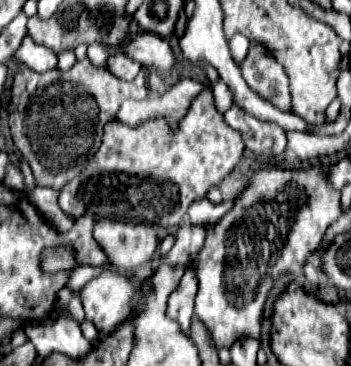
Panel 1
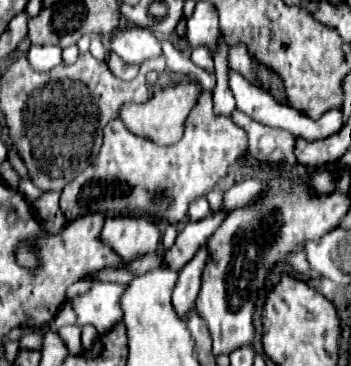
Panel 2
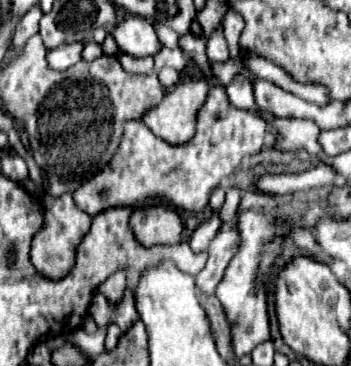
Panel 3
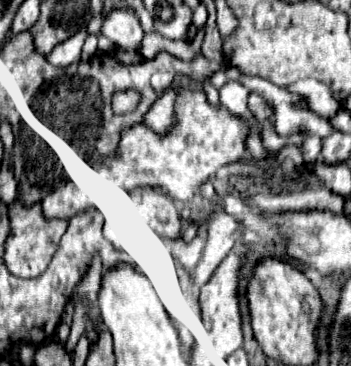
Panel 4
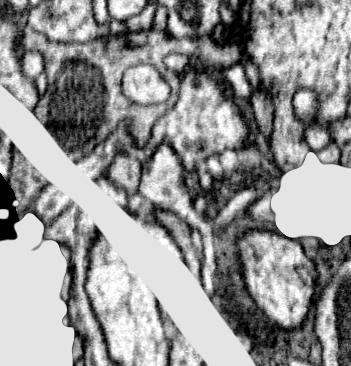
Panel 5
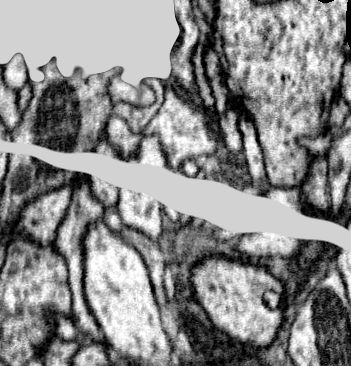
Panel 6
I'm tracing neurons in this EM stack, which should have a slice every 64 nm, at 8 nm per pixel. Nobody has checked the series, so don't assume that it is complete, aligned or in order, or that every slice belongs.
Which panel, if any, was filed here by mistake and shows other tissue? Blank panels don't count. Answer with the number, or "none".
none

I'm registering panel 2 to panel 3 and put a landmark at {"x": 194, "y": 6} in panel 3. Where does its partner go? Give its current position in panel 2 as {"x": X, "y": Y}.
{"x": 184, "y": 12}

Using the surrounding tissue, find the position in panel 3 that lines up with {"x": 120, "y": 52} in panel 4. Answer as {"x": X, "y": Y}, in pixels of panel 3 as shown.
{"x": 126, "y": 54}

